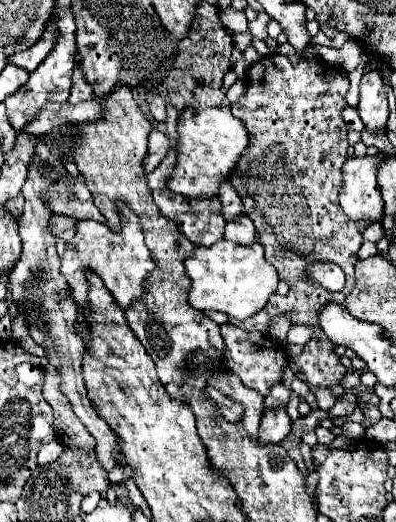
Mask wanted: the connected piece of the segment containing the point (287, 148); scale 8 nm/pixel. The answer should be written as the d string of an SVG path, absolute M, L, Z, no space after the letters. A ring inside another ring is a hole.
M267 55L259 59L247 77L247 93L231 105L231 113L241 119L247 127L249 133L249 145L247 151L243 151L241 163L235 167L231 173L229 183L233 183L235 191L239 191L245 207L245 215L251 217L255 223L255 233L257 241L265 247L265 259L277 269L279 279L287 281L289 295L272 295L265 307L253 315L251 319L239 321L231 319L229 321L243 331L261 331L267 333L269 325L267 321L271 317L289 315L293 325L313 325L315 335L313 339L305 345L303 353L293 357L291 369L299 371L307 377L309 385L319 385L319 387L333 387L339 385L347 373L347 369L339 363L339 357L333 353L333 343L325 337L317 323L319 311L335 301L335 303L345 303L345 297L351 293L355 287L355 277L353 277L353 265L357 263L357 251L363 243L363 231L369 227L369 223L355 223L353 219L347 219L343 215L343 209L339 207L339 183L343 183L341 175L341 165L347 159L347 125L341 117L341 111L347 107L345 105L345 93L349 89L349 79L343 77L337 69L323 69L323 65L313 65L309 61L301 61L293 65L287 57L283 55ZM313 261L321 263L337 263L345 271L345 287L341 291L327 291L327 289L317 289L313 285L307 285L307 265Z

